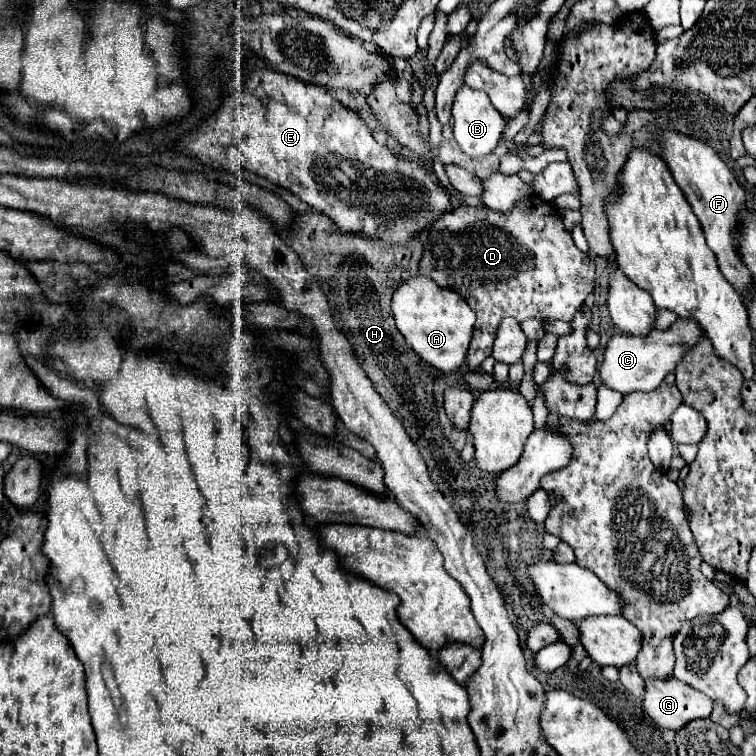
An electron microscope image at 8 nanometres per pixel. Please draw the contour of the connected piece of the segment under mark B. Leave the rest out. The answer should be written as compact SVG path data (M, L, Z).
M463 86L453 102L453 136L461 150L471 158L483 158L491 154L501 140L501 132L505 128L505 118L491 106L491 100L485 92L473 90L469 86Z

